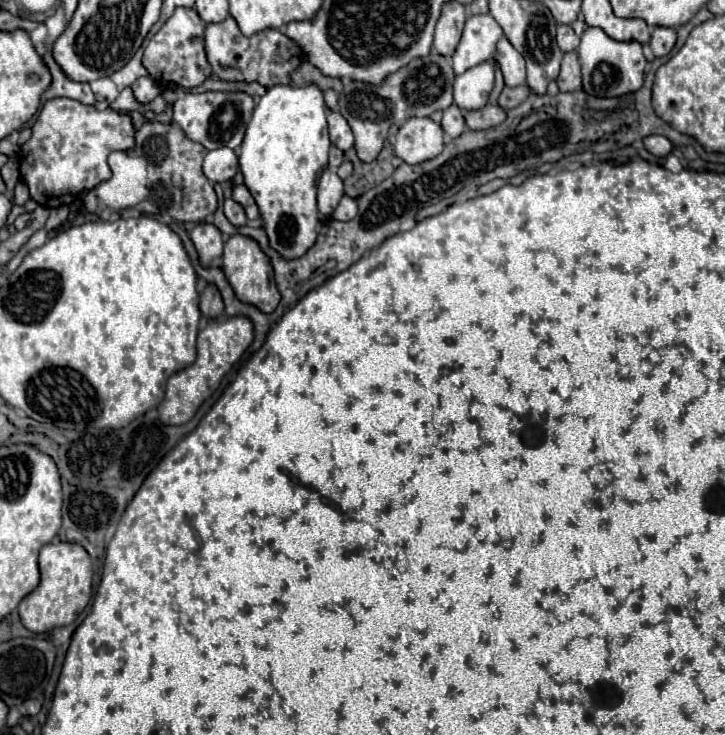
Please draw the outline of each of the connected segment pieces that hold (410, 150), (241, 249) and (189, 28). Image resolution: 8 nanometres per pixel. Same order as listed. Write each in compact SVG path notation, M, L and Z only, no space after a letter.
M409 118L401 124L395 142L395 156L407 164L433 160L443 150L443 130L431 118Z
M231 236L225 242L221 270L225 272L231 288L235 288L235 296L239 296L239 300L255 304L261 312L273 312L277 308L277 304L281 300L281 294L279 294L279 290L273 282L273 270L269 266L269 260L259 250L257 242L245 238L245 236Z
M177 8L173 12L173 16L149 40L149 44L143 52L143 66L147 68L149 76L161 86L175 84L183 90L191 90L191 88L201 86L209 74L203 32L205 32L205 24L193 8Z

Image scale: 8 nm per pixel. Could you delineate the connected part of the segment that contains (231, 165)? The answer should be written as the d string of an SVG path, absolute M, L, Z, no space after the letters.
M217 148L207 152L205 162L203 162L203 174L211 182L229 182L239 170L237 164L237 154L231 148Z

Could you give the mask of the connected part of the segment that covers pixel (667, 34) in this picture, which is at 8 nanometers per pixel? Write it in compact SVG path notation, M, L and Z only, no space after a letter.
M655 26L651 32L651 50L655 56L667 56L673 46L675 46L675 30L673 28L663 28L663 26Z

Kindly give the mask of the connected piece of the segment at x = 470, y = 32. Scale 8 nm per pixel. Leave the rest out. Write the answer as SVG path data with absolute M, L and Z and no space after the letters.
M469 16L461 42L451 56L455 64L455 74L463 74L465 70L479 66L495 56L497 42L503 38L501 26L495 22L493 16Z

